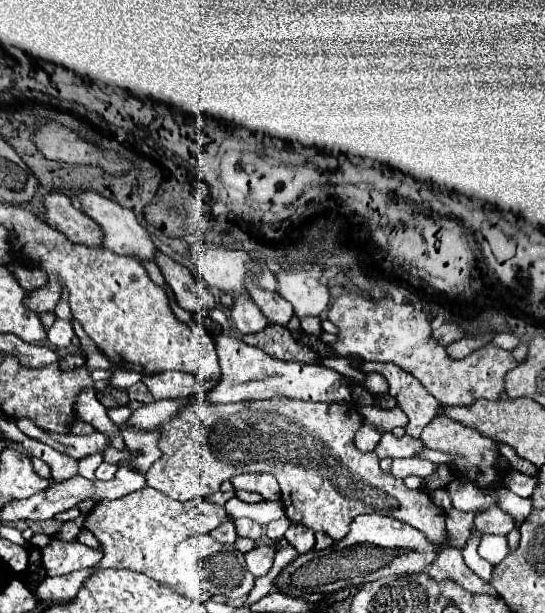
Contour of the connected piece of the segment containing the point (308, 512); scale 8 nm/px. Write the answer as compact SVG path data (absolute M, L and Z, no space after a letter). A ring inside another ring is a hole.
M196 397L186 411L182 411L182 419L178 423L170 423L166 431L160 431L160 451L162 457L148 469L148 485L162 491L170 499L176 501L188 501L196 497L206 497L210 493L216 493L224 481L228 481L232 475L238 473L272 473L282 491L282 503L286 509L286 517L292 523L304 525L312 531L322 531L330 535L334 541L342 539L348 533L348 525L356 515L362 513L382 513L392 515L394 519L408 523L422 531L426 539L436 545L436 561L430 565L428 575L434 581L454 581L468 593L486 593L486 595L498 595L498 591L482 581L476 573L472 573L464 559L462 551L450 547L446 543L446 511L436 507L430 499L430 495L424 489L410 491L402 483L402 479L396 479L388 473L384 473L378 465L378 457L374 453L362 453L354 447L354 433L362 425L362 417L356 407L342 405L342 403L308 403L288 397L276 397L266 401L242 401L242 403L230 403L222 407L212 407L206 403L206 399ZM348 485L356 485L354 495L342 493L344 489L350 489Z

